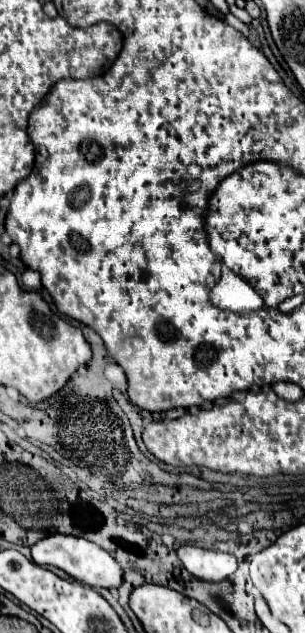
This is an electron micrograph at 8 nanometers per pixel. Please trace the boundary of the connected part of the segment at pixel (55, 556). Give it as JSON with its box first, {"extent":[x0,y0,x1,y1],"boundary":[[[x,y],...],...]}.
{"extent":[31,533,121,587],"boundary":[[[47,533],[43,539],[39,539],[31,547],[31,557],[39,565],[53,565],[63,569],[67,575],[73,579],[91,585],[91,587],[119,587],[121,585],[121,567],[115,563],[115,559],[103,551],[99,545],[83,539],[83,537],[73,537],[73,535],[63,535],[63,533]]]}

